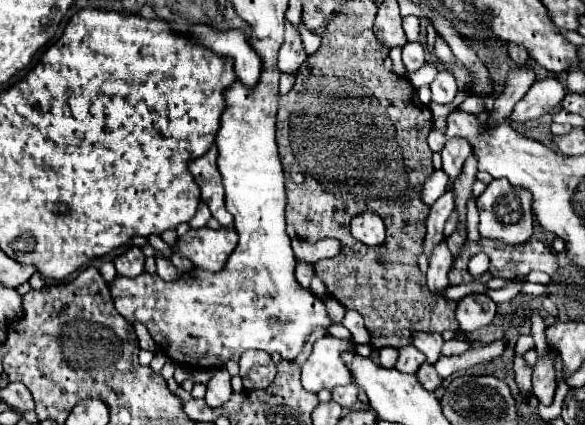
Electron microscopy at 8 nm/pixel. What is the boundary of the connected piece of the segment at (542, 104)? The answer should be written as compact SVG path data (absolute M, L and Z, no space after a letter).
M548 76L544 80L538 80L526 92L526 96L514 106L510 120L514 120L514 122L536 120L542 114L556 108L562 102L562 98L566 96L566 92L568 92L566 86L556 76Z

